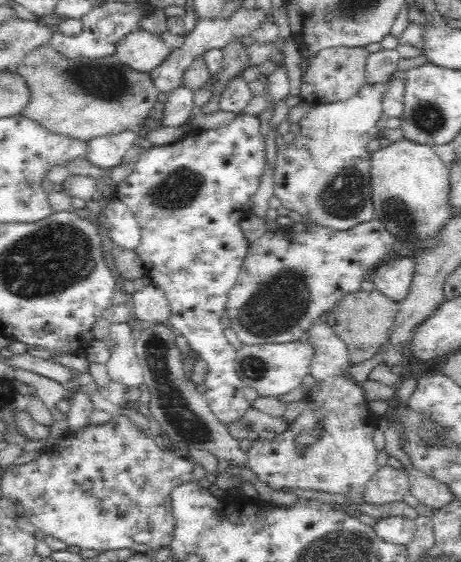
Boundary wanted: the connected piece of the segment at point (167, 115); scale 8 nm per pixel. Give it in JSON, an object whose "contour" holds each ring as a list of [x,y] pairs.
{"contour":[[[179,86],[163,96],[164,109],[160,124],[164,126],[179,127],[190,122],[192,104],[192,91],[186,87]]]}

